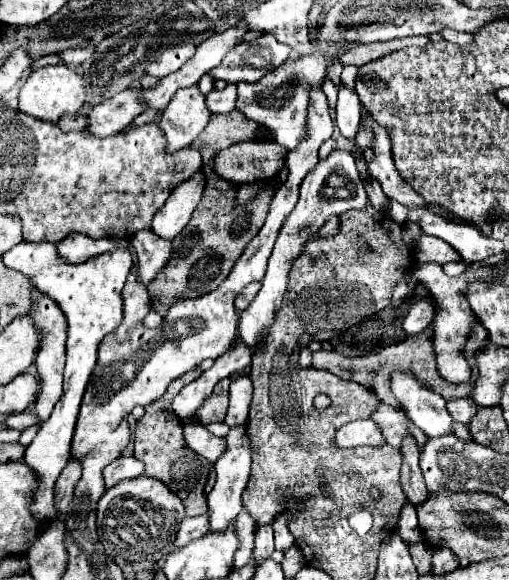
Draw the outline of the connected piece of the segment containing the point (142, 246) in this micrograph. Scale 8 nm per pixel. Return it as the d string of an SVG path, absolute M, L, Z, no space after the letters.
M146 228L146 232L134 232L130 244L138 256L138 280L150 284L160 268L166 266L172 252L172 242L166 242Z

